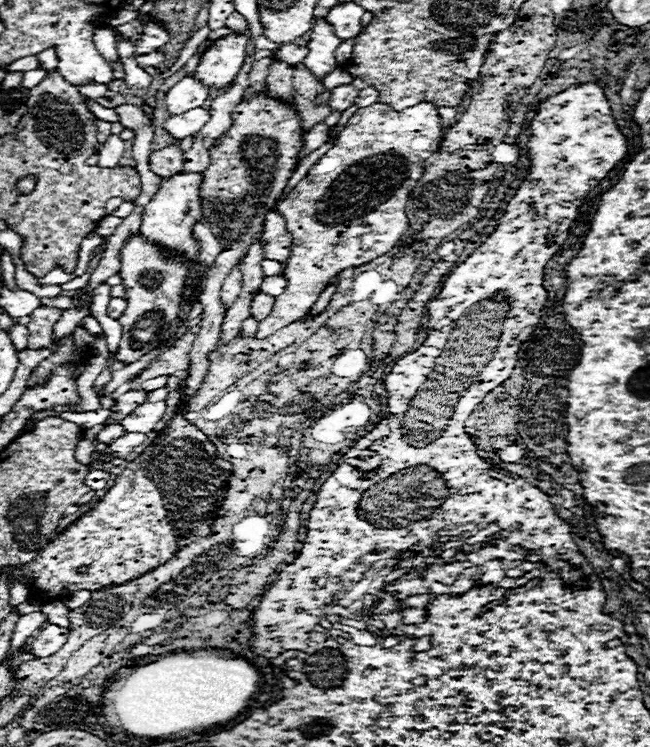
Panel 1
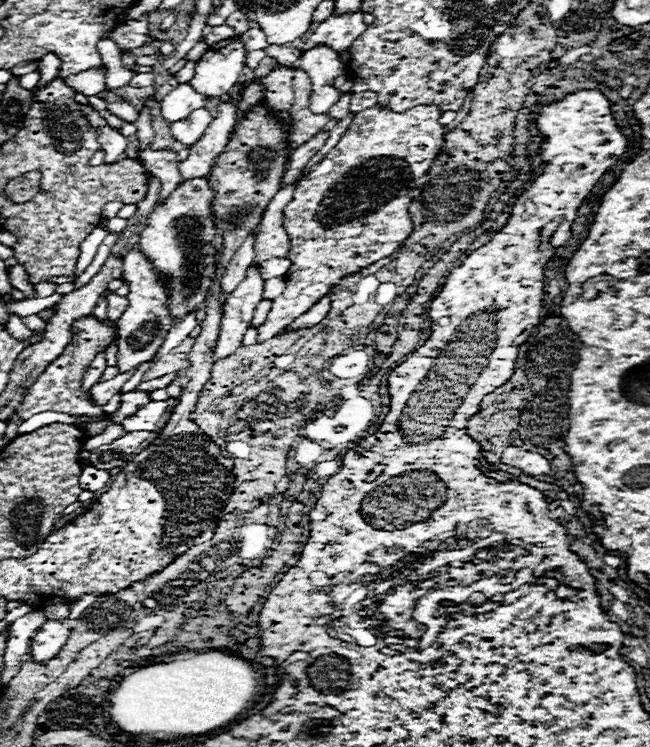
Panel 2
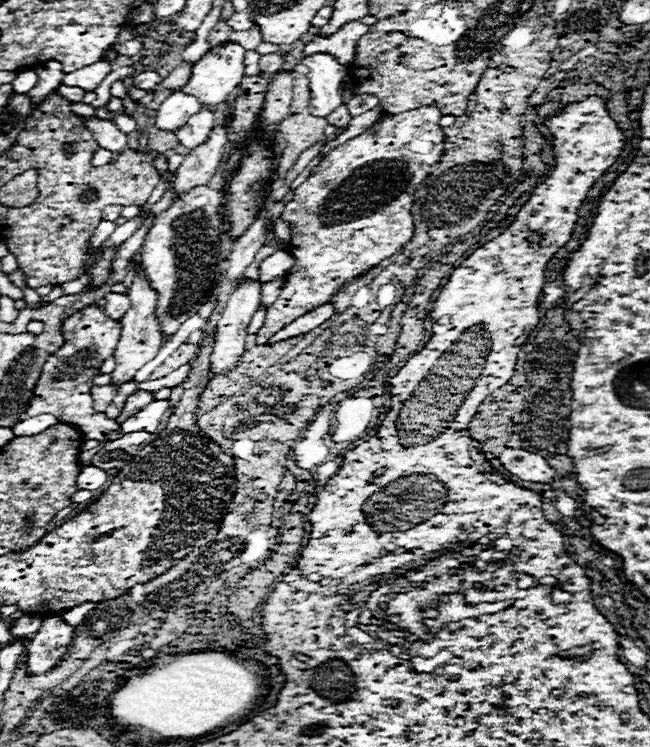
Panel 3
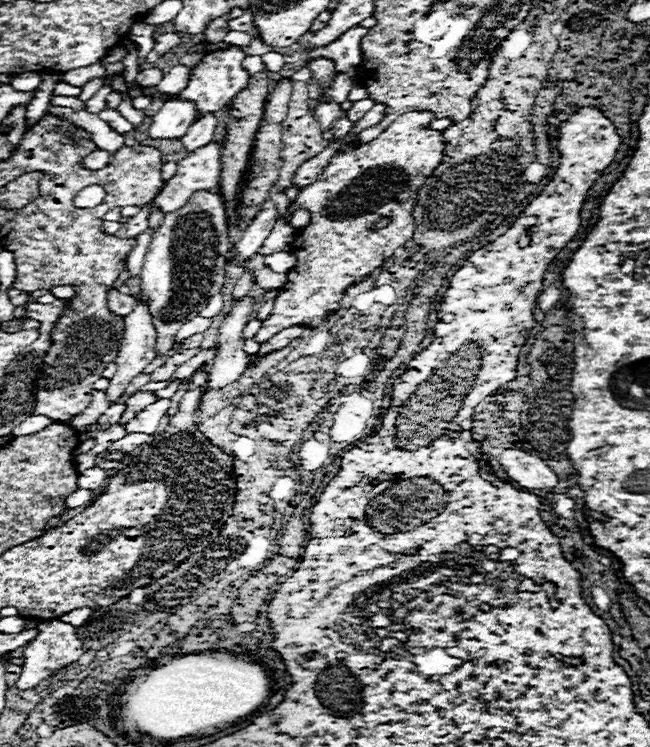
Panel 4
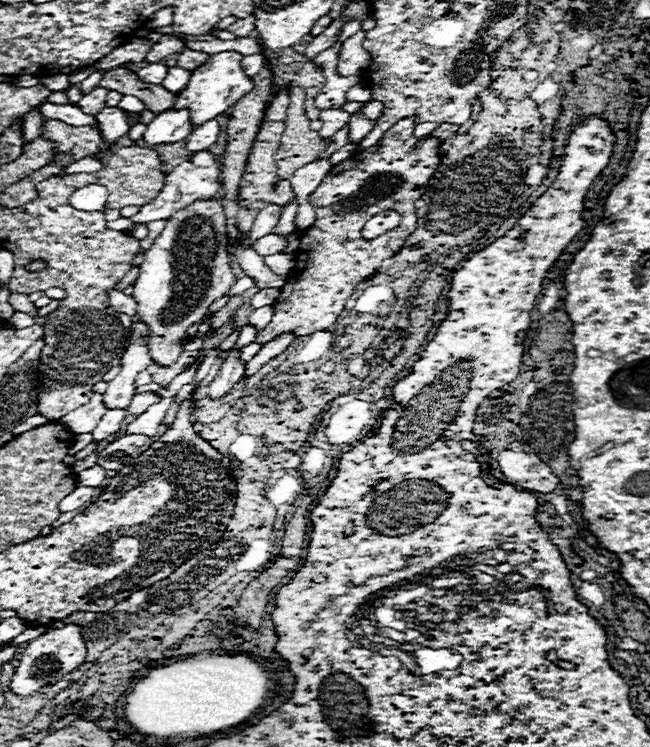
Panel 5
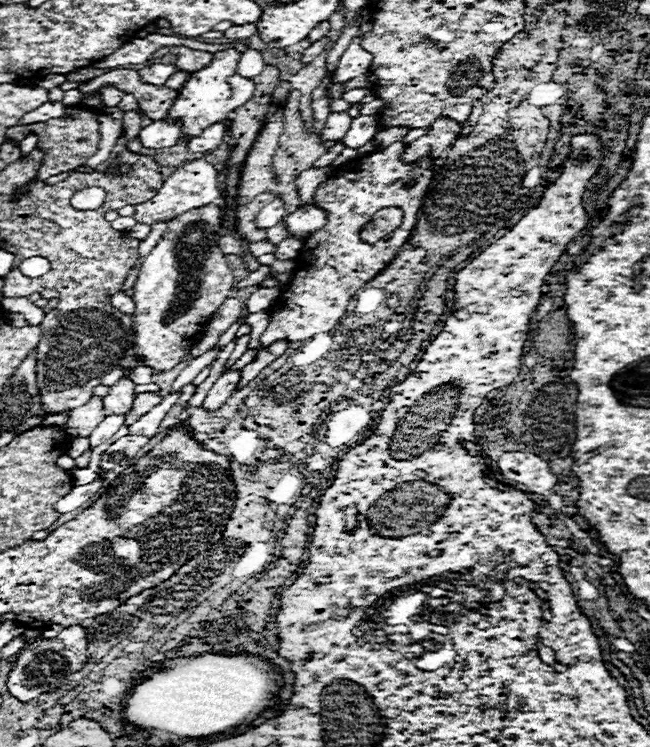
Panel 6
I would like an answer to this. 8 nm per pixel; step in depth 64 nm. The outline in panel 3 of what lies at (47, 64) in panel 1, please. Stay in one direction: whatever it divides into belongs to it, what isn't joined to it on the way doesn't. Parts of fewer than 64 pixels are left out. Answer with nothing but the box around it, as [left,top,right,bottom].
[28,60,64,110]

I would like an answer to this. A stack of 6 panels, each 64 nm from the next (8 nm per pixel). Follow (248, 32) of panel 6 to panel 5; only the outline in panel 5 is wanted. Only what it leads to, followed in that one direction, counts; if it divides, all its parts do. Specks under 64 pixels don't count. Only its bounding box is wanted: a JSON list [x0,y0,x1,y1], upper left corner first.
[228,16,256,38]

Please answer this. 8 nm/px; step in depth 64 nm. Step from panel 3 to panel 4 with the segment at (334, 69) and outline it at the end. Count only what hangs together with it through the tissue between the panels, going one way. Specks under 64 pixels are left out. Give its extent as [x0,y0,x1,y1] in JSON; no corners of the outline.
[308,58,346,132]

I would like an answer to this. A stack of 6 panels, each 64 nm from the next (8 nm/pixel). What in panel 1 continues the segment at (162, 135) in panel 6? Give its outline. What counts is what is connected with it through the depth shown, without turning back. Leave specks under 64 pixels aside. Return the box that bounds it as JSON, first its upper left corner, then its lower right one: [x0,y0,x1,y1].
[166,76,208,114]

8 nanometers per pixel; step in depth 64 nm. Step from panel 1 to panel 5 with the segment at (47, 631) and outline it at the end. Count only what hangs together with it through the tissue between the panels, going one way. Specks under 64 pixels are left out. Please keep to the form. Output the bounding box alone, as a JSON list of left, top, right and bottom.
[10,624,86,696]

